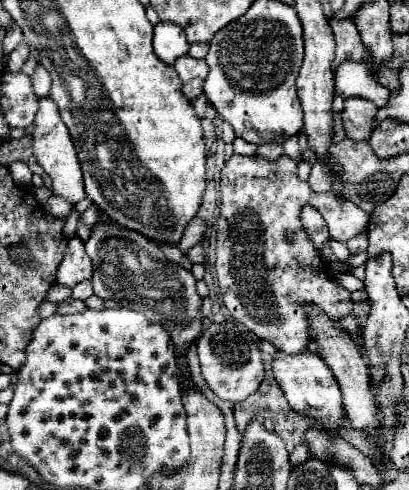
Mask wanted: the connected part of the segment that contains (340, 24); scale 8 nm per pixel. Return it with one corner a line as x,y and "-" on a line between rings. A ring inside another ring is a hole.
331,19
333,35
337,41
337,53
333,61
333,69
337,69
343,61
362,62
365,57
365,45
361,35
351,19

